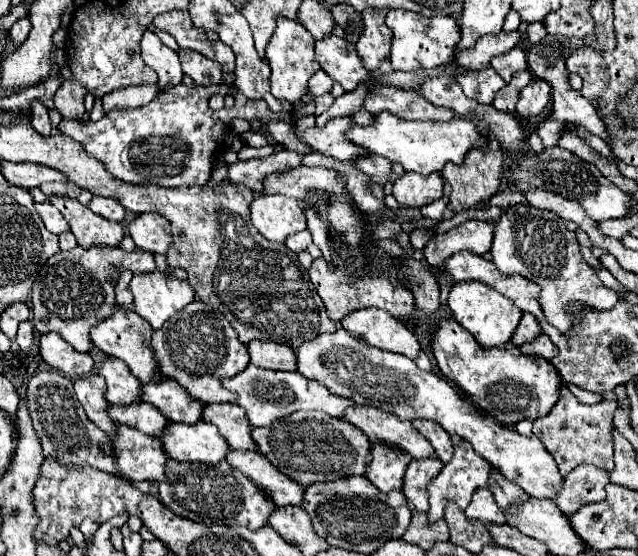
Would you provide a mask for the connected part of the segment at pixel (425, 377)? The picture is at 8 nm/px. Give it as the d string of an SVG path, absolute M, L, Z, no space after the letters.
M338 327L334 333L324 333L302 343L296 349L296 359L296 371L300 375L324 383L332 393L340 397L348 397L360 405L390 411L402 421L430 419L442 425L448 435L460 435L464 441L472 443L474 451L480 457L496 467L506 479L520 485L528 495L550 499L560 491L562 475L558 473L552 455L542 447L542 441L536 435L522 437L514 429L498 425L492 417L484 417L444 379L436 377L434 373L420 371L408 357L376 349L364 343L364 339L356 339L348 331Z

